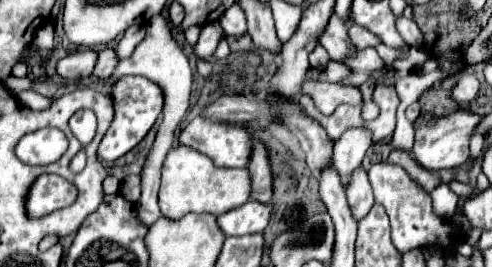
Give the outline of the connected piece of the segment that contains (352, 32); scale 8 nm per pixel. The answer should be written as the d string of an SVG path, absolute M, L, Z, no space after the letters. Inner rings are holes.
M354 24L348 26L348 36L350 36L352 46L356 46L356 48L368 48L368 46L374 48L380 42L374 34L370 34L370 32L362 30L362 26L354 26Z

